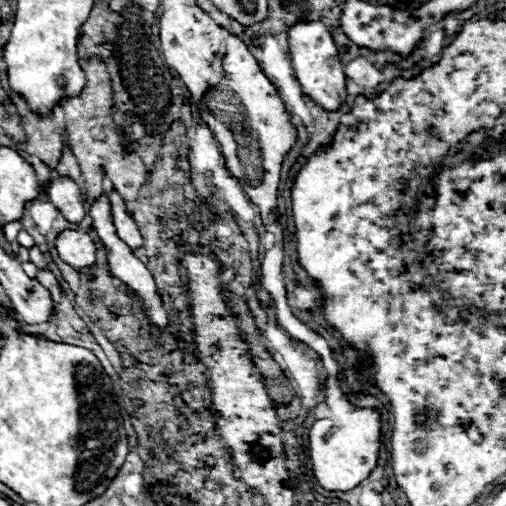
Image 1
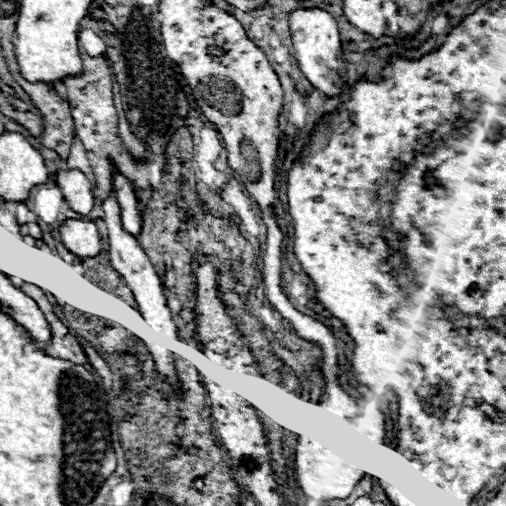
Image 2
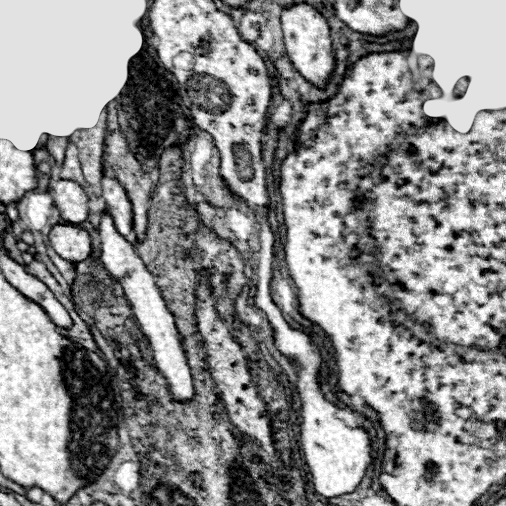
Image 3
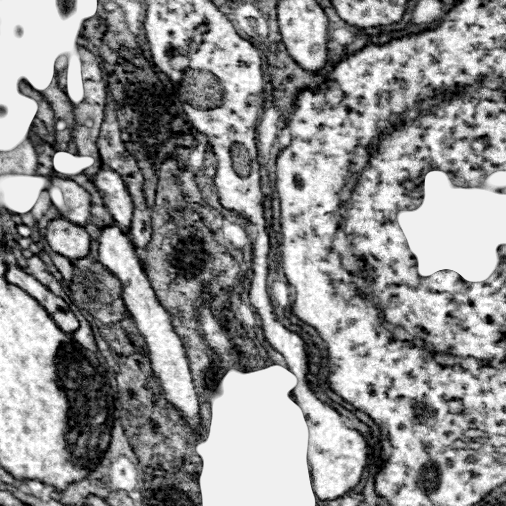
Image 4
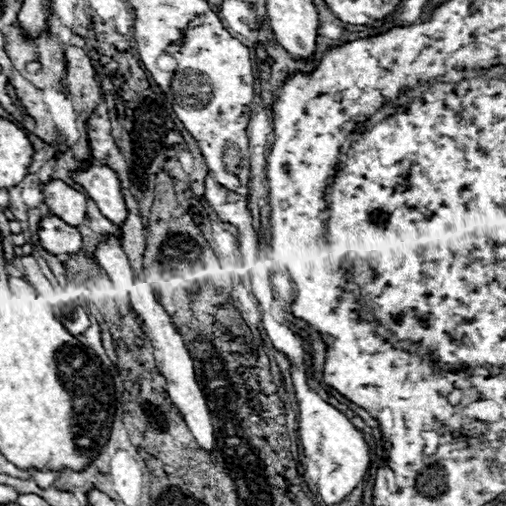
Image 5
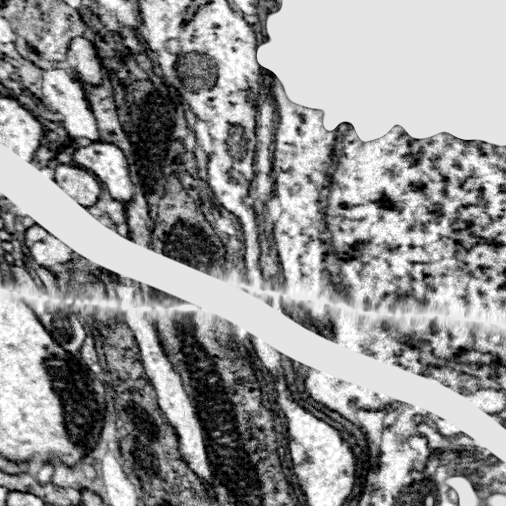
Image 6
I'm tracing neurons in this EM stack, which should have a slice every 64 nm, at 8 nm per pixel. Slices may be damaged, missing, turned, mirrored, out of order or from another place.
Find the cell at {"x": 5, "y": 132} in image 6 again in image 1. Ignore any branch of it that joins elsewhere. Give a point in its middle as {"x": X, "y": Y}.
{"x": 6, "y": 182}

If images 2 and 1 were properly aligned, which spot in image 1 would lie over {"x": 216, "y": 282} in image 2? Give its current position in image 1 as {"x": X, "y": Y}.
{"x": 213, "y": 284}

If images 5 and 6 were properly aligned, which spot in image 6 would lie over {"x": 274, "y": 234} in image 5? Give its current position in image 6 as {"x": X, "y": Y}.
{"x": 281, "y": 221}

